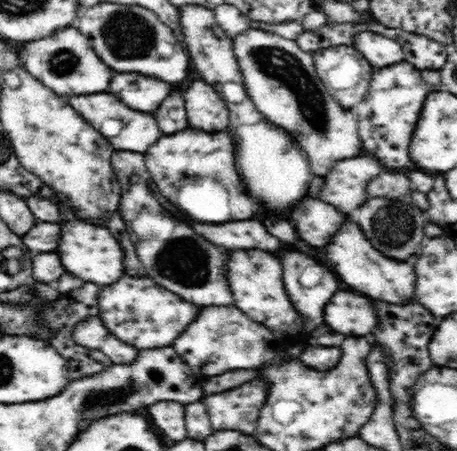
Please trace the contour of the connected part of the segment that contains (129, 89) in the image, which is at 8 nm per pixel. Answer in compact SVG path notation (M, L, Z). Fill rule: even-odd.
M120 73L112 78L110 93L118 95L122 103L128 103L128 107L136 111L156 111L160 103L170 95L172 87L164 80L154 79L154 76L132 75L132 73Z

